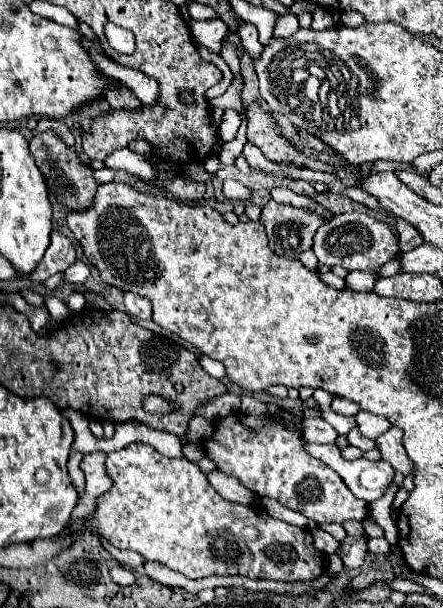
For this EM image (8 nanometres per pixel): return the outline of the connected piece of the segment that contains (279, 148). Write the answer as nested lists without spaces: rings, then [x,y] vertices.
[[[260,103],[250,105],[248,139],[266,157],[270,157],[274,161],[290,161],[290,163],[296,163],[300,167],[308,167],[314,171],[326,171],[326,173],[336,171],[336,167],[330,163],[322,163],[318,159],[308,159],[306,155],[302,155],[302,151],[280,133],[280,125],[276,123],[276,119],[268,111],[264,111],[260,107]]]

